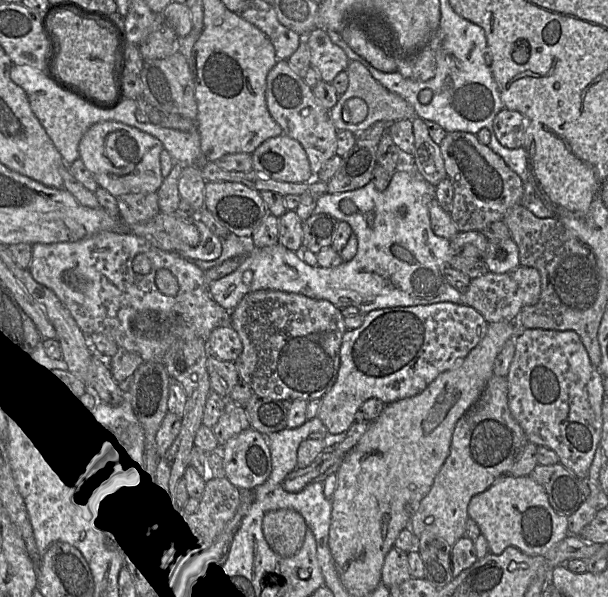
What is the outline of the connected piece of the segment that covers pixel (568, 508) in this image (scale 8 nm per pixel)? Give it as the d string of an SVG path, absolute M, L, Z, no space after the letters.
M560 462L537 464L529 476L545 489L551 507L559 515L569 517L585 501L580 479Z

